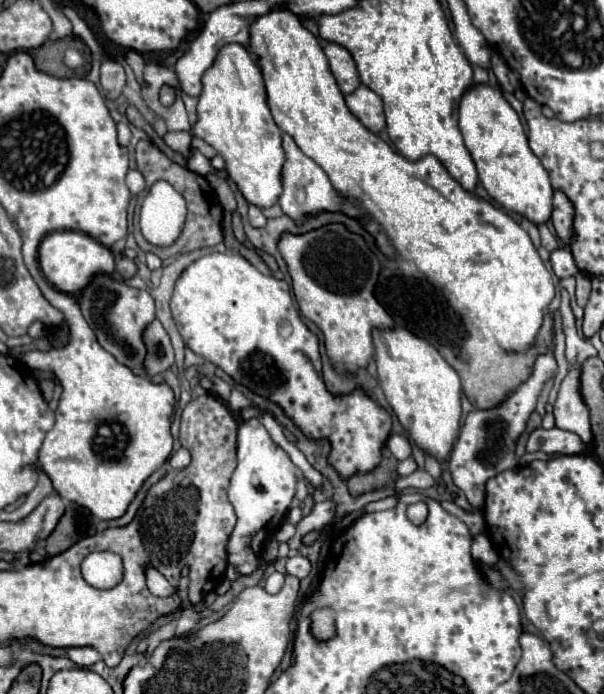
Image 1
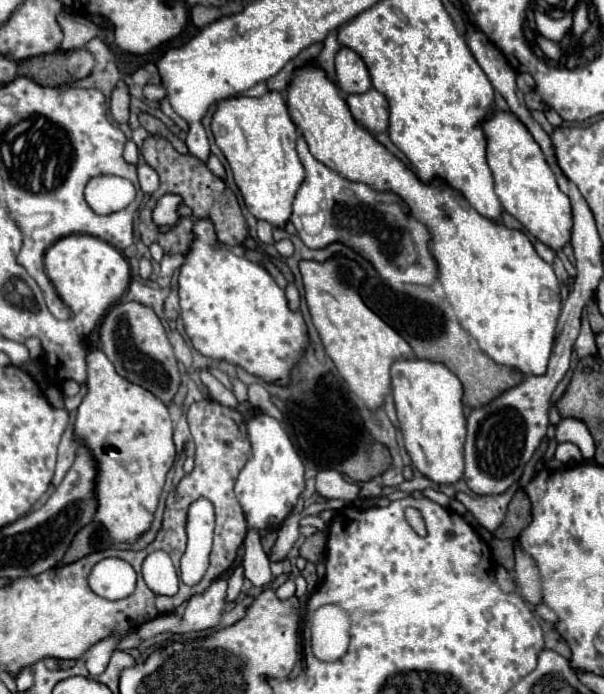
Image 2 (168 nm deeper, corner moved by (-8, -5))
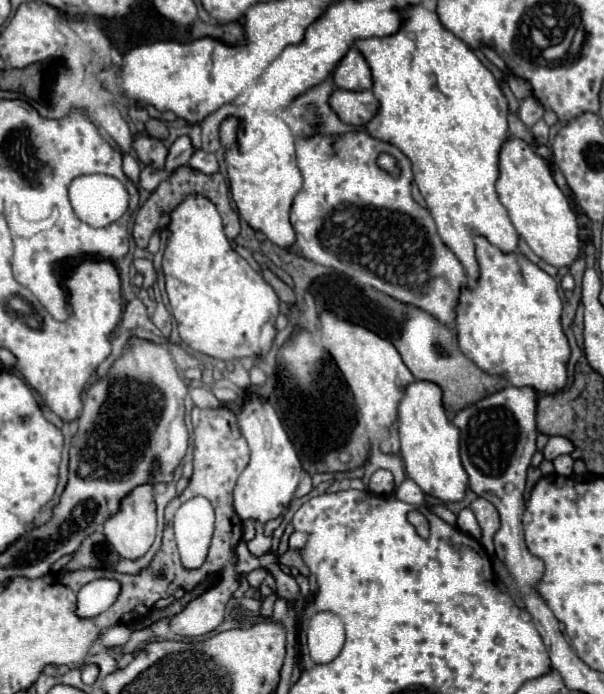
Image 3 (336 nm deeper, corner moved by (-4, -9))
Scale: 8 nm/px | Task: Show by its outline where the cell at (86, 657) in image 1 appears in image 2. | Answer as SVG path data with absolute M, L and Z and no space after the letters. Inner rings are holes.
M112 634L112 636L100 640L98 644L94 644L94 646L84 654L84 662L86 662L86 668L88 668L90 676L96 677L106 670L110 656L112 656L112 652L116 650L116 644L118 644L120 640L122 640L120 636Z

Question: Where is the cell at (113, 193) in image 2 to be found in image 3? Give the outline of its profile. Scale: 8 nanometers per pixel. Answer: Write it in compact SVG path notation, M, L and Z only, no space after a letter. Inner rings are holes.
M106 174L78 176L70 184L70 202L82 222L102 228L126 212L128 190L118 178Z

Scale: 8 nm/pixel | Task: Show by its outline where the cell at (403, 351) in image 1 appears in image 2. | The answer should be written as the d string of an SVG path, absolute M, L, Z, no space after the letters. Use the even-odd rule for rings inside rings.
M398 360L392 366L392 396L398 412L400 430L404 436L404 448L418 468L434 484L456 484L464 474L464 438L466 438L466 418L462 412L462 384L444 366L430 360Z

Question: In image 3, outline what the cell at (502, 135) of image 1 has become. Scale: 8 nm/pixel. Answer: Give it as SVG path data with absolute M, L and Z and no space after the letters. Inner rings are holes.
M508 138L498 154L500 176L496 192L502 206L508 210L516 232L528 242L536 256L560 268L570 266L580 256L578 224L566 196L556 186L546 162L522 138Z

